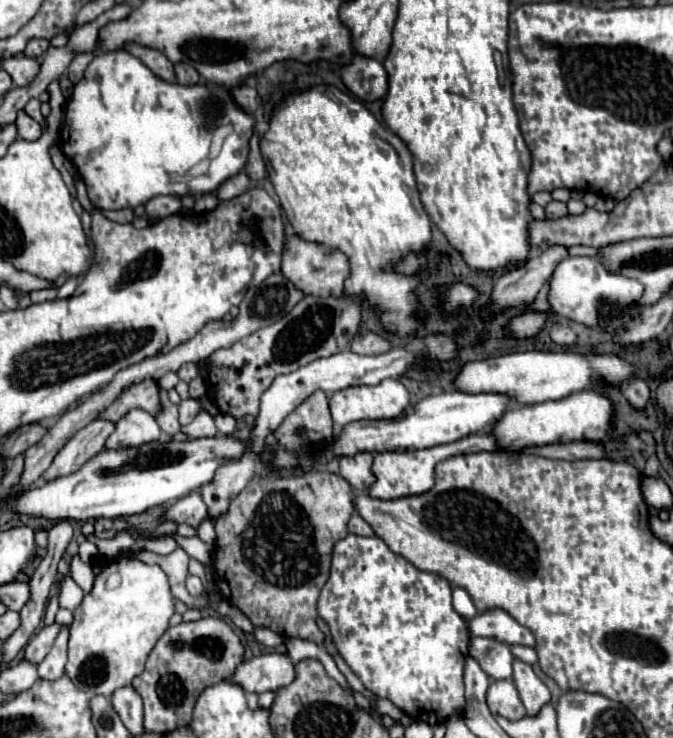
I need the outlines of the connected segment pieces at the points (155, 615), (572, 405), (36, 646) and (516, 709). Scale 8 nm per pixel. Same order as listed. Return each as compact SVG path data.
M116 557L96 577L92 591L84 597L80 607L74 609L74 621L70 625L68 639L68 663L66 675L86 695L110 697L116 689L128 687L134 677L144 671L144 663L156 641L168 629L168 621L174 615L174 597L168 585L166 573L158 565L144 565L136 559Z
M578 391L558 401L526 405L522 409L510 409L506 415L496 423L494 435L506 451L516 453L528 445L546 445L546 443L560 443L560 441L604 441L610 429L612 419L612 403L604 393L596 391Z
M52 623L52 625L42 627L42 629L30 639L30 643L26 645L24 657L26 657L28 661L32 661L32 663L40 663L40 661L46 657L46 653L50 651L50 647L52 647L54 639L58 637L58 631L62 631L62 627L64 627L64 625L60 625L60 623Z
M510 679L494 681L488 689L486 701L488 701L492 715L502 715L510 721L518 721L518 719L522 719L522 715L526 715L524 705L514 687L514 681L510 681Z

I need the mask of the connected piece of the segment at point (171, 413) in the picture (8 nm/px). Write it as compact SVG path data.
M160 389L160 397L162 397L162 409L158 413L158 425L166 435L172 435L174 439L186 439L186 435L180 433L180 423L178 423L178 407L174 403L170 403L168 393L164 389Z

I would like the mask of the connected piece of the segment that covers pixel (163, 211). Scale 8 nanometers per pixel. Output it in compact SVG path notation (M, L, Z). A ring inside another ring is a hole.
M162 195L162 197L154 197L146 203L146 213L150 219L158 221L162 217L168 217L168 215L174 215L178 213L182 207L182 201L180 197L174 197L174 195Z

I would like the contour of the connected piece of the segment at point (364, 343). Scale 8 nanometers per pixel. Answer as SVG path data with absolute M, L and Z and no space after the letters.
M372 331L358 333L356 339L352 341L352 351L360 355L382 355L390 349L392 349L392 343L386 337Z

